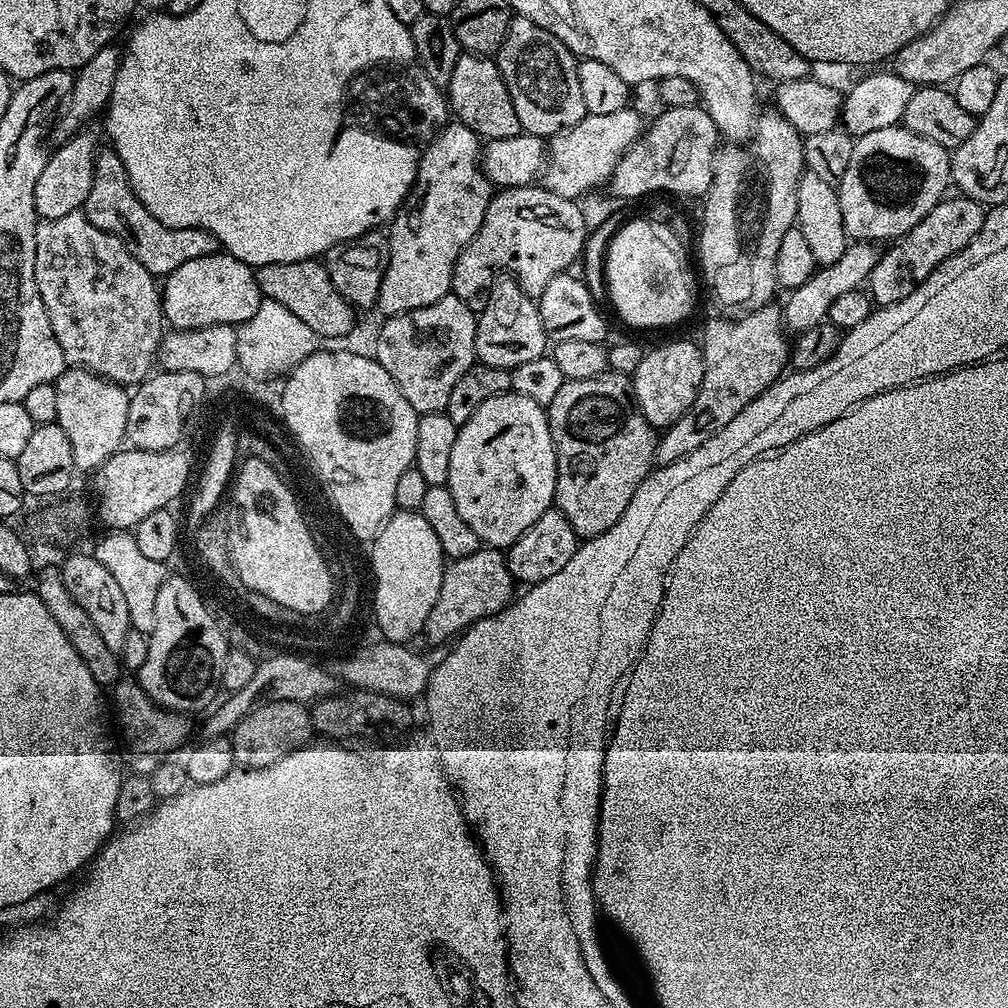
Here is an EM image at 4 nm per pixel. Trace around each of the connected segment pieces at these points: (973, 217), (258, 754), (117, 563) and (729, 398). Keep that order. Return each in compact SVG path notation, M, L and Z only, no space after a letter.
M953 196L942 200L907 235L895 241L888 250L877 260L869 279L869 295L876 299L877 305L898 302L906 298L911 290L914 290L937 268L946 258L952 257L958 250L964 249L974 235L978 234L984 221L986 210L983 205L968 197Z
M270 702L245 714L231 731L230 743L239 767L268 770L278 765L284 756L291 756L295 748L303 748L313 736L312 714L305 705L298 702Z
M108 530L105 536L97 542L94 555L107 572L118 582L130 610L132 631L151 634L154 630L154 602L158 602L158 590L162 590L162 582L166 582L170 575L169 565L163 560L155 560L142 554L135 535L128 530Z
M770 303L753 312L744 312L741 317L741 320L712 320L705 326L702 339L704 369L698 398L694 398L686 415L663 429L656 442L657 465L678 462L698 450L706 438L718 434L734 414L785 375L790 364L790 336L783 311Z

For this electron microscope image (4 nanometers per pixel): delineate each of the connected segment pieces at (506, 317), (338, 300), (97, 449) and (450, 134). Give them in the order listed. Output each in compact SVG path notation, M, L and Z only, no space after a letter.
M511 278L497 279L488 289L483 304L484 309L479 309L476 322L476 359L479 363L511 370L517 368L522 362L530 362L530 358L545 355L550 344L550 337L542 326L540 309L537 301L526 295L517 280Z
M319 259L299 260L298 262L282 262L267 264L255 269L256 287L263 299L279 302L292 311L314 334L325 341L336 340L339 336L348 336L356 324L357 309L353 308L338 290L330 283L330 274L325 270Z
M75 366L65 367L54 383L58 394L56 423L66 430L66 438L70 438L77 469L81 473L95 473L125 443L129 393L105 376Z
M449 122L429 140L432 141L428 149L421 151L416 161L416 183L412 186L411 195L390 221L392 232L387 233L390 262L382 278L382 290L378 290L376 299L376 308L384 318L418 310L418 306L430 306L430 302L438 302L438 298L451 293L454 262L482 226L482 218L486 218L486 210L494 195L494 185L482 167L481 137L470 130L470 126Z

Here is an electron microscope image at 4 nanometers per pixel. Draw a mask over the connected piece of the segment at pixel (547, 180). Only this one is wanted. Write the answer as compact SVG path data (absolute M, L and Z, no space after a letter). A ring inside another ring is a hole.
M629 106L614 110L614 114L585 114L582 122L562 130L546 144L546 163L542 173L542 186L567 200L579 201L580 196L609 183L624 156L625 150L642 134L640 116Z

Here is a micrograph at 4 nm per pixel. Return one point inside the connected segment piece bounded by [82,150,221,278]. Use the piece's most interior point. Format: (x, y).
(112, 205)

